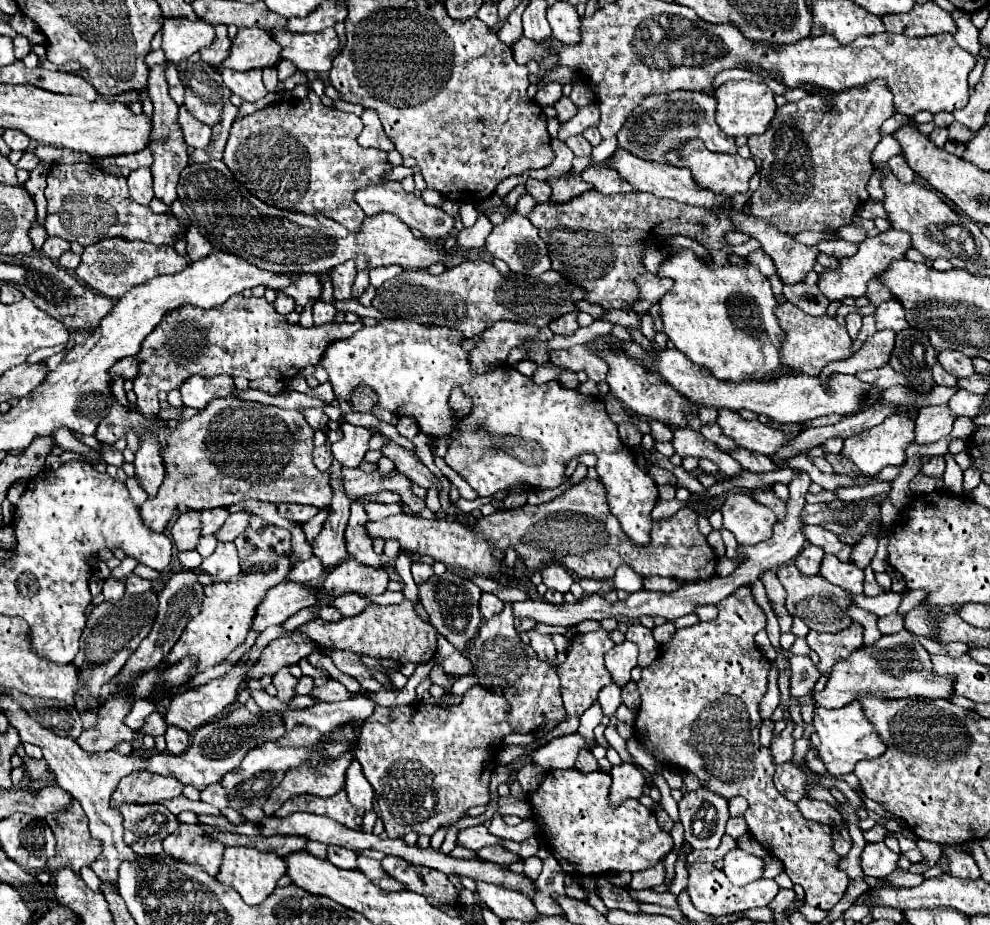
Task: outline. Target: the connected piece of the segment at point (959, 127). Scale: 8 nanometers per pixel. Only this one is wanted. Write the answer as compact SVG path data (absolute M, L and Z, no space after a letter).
M956 121L952 125L948 125L948 133L950 133L950 139L954 139L956 143L966 143L974 137L974 133L968 127L964 127L962 123L956 123Z

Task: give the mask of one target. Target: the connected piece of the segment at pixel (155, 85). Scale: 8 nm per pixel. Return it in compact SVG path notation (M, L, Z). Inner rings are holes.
M156 65L150 69L148 77L148 97L154 103L154 115L152 115L152 153L154 153L154 163L152 163L152 177L154 177L154 195L168 207L178 199L176 185L180 171L188 165L188 153L186 153L186 143L182 139L182 131L178 127L178 105L172 101L168 95L168 83L164 79L164 65Z

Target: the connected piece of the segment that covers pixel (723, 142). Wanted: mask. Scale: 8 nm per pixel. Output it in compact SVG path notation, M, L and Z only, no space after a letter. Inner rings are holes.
M672 91L662 97L646 97L642 107L636 107L624 127L618 131L618 145L640 159L648 161L664 161L664 151L678 145L682 139L702 139L710 151L716 153L736 153L734 139L720 131L716 119L716 99L694 93L694 91ZM642 135L642 137L640 137Z

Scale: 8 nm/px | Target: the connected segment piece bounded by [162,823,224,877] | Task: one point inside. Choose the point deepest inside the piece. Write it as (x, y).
(188, 843)

